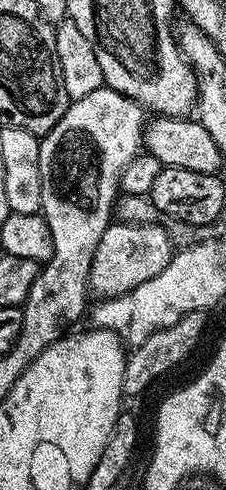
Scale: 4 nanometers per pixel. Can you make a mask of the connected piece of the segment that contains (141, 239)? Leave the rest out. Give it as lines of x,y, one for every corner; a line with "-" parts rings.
119,221
111,222
96,245
96,253
90,266
89,290
98,294
99,300
114,299
117,295
126,295
132,289
152,281
170,264
170,235
162,228
161,222
138,226

